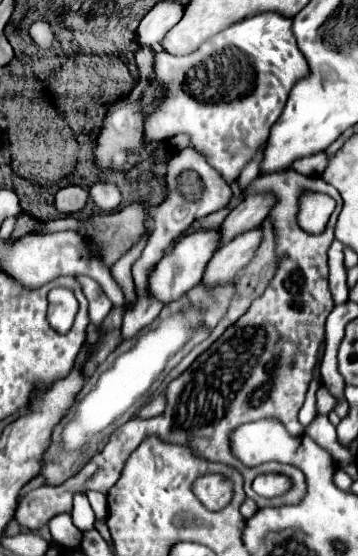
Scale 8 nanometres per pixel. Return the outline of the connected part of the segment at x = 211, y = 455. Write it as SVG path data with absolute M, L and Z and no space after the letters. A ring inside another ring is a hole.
M282 170L254 178L244 190L246 196L262 192L272 192L278 196L278 204L272 208L270 218L274 220L274 230L278 232L280 264L268 290L258 300L254 300L250 310L236 324L232 324L202 356L198 356L182 376L168 384L166 414L150 420L128 420L124 426L112 432L104 452L94 456L80 474L58 486L40 486L30 490L20 500L16 510L16 522L20 526L38 530L56 514L72 512L72 496L76 492L98 490L106 494L120 478L128 456L140 446L144 438L152 434L166 442L190 442L206 460L236 466L236 458L232 458L228 448L228 434L240 424L274 416L284 422L292 436L304 432L298 422L298 412L314 378L314 368L318 362L316 354L326 342L326 318L334 308L334 300L328 290L326 252L334 240L334 226L342 204L336 204L326 230L318 236L312 236L306 234L296 222L296 198L300 198L302 192L322 192L332 198L340 198L334 186L324 182L320 176L304 176L294 170Z

